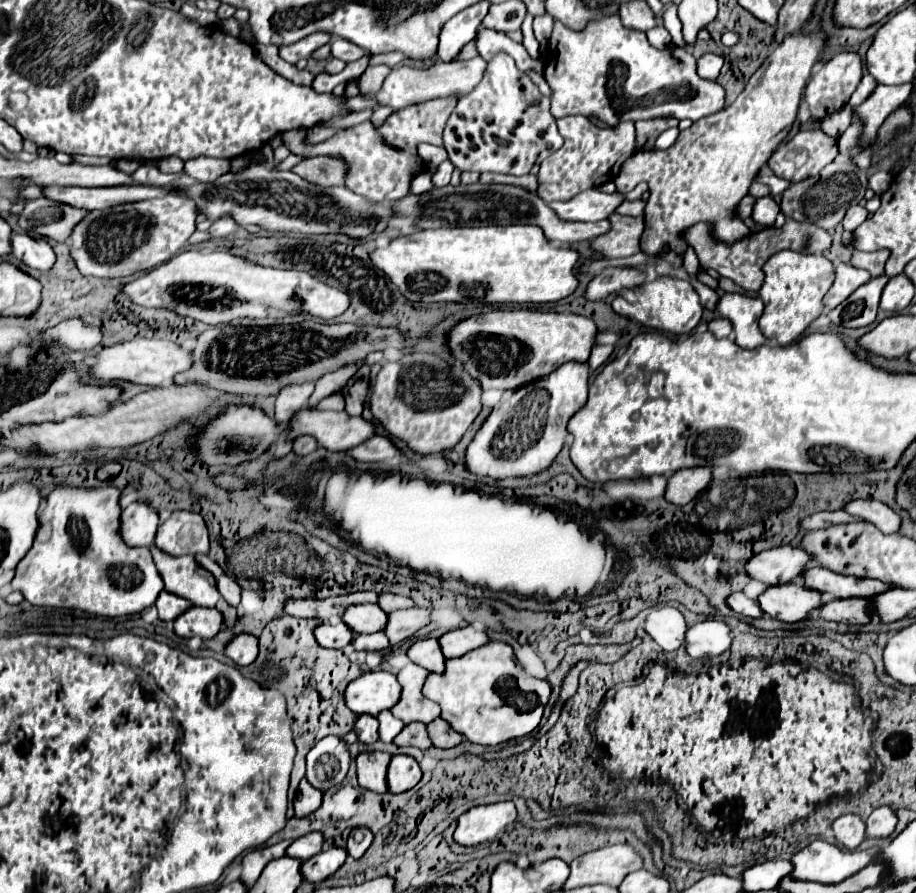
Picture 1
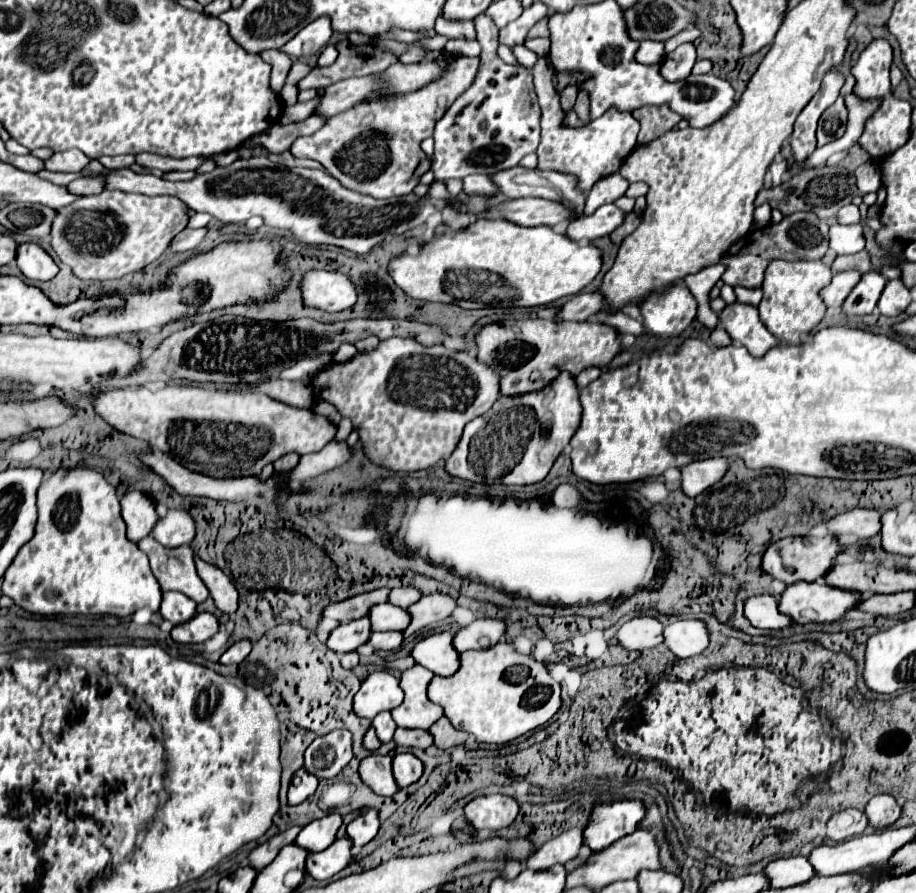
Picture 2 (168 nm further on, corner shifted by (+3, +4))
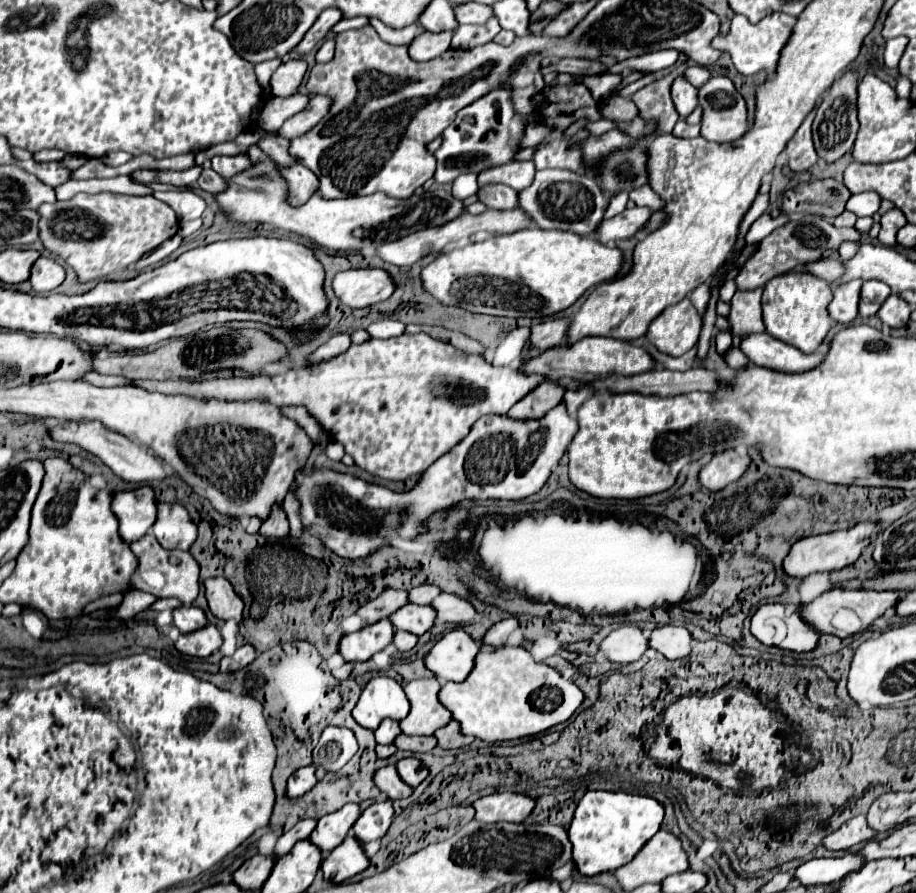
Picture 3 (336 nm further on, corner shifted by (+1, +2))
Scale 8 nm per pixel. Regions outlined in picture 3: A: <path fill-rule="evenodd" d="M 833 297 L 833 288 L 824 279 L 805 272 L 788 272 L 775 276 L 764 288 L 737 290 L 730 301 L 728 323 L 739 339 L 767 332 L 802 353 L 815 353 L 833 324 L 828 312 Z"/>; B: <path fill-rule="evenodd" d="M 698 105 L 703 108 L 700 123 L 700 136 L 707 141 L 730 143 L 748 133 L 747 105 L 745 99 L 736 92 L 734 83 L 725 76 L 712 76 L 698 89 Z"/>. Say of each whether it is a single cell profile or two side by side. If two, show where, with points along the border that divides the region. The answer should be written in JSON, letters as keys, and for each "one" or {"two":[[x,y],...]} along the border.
{"A":{"two":[[764,288],[761,293],[761,318],[766,331]]},"B":"one"}

